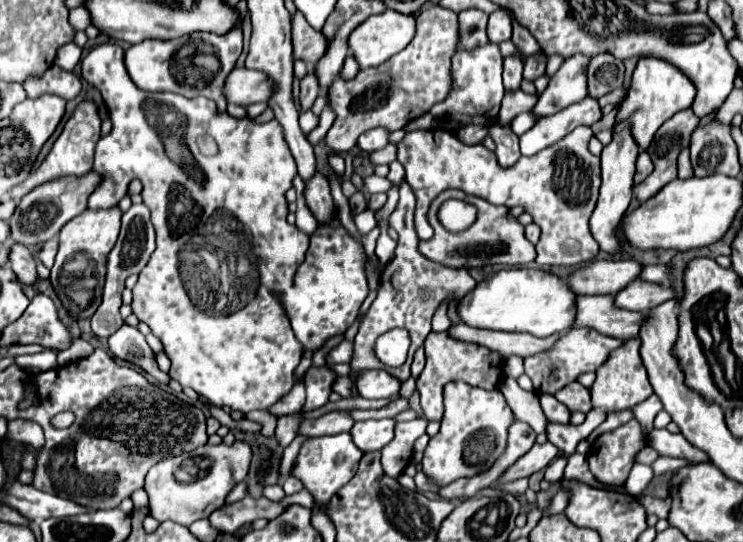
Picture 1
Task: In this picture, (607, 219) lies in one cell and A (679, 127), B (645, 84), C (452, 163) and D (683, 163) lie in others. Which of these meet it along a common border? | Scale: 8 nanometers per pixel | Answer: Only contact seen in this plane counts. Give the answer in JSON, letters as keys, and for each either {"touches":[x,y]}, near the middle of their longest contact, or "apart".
{"A":{"touches":[631,191]},"B":{"touches":[630,134]},"C":{"touches":[595,205]},"D":"apart"}

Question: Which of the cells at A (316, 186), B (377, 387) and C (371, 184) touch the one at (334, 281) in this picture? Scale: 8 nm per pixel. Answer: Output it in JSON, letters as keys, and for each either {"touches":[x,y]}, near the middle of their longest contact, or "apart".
{"A":{"touches":[328,223]},"B":"apart","C":"apart"}

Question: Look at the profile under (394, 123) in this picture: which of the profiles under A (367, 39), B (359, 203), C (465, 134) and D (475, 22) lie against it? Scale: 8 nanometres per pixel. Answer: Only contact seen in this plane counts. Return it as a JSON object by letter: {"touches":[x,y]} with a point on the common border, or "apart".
{"A":{"touches":[397,52]},"B":"apart","C":"apart","D":{"touches":[457,32]}}

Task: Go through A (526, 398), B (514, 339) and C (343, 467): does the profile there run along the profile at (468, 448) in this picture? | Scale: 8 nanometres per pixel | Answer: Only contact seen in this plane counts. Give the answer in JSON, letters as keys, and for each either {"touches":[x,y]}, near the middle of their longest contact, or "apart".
{"A":{"touches":[507,401]},"B":"apart","C":"apart"}

